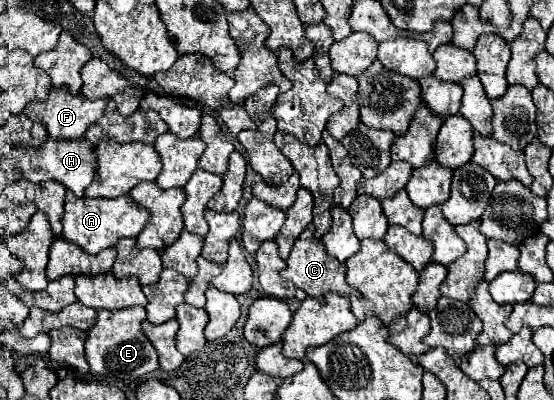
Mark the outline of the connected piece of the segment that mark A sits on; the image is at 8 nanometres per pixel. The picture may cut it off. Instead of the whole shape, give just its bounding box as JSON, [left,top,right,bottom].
[62,190,150,254]

